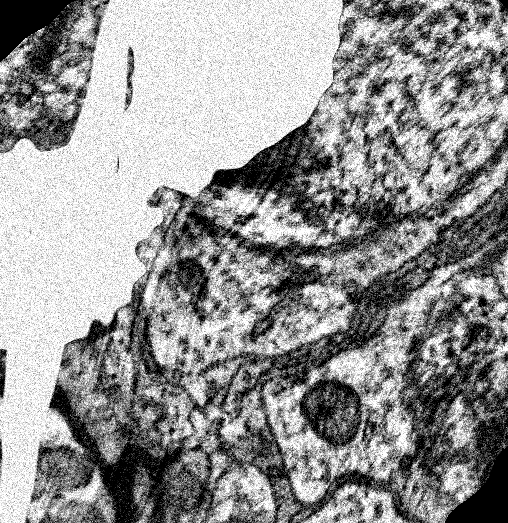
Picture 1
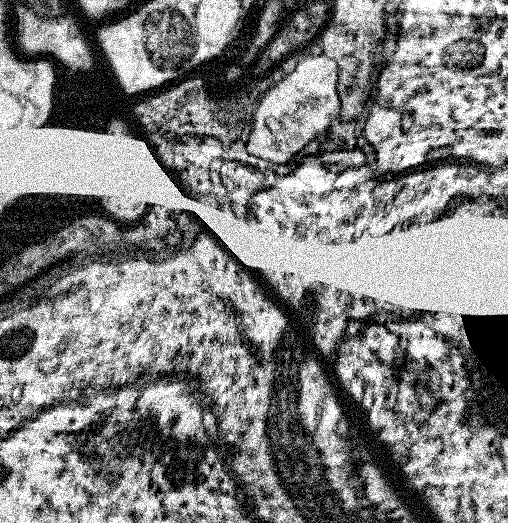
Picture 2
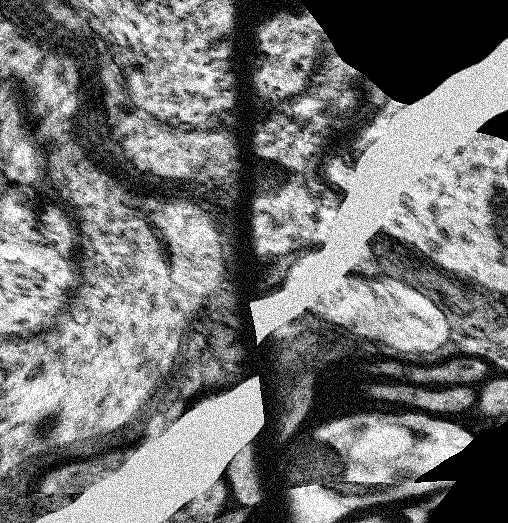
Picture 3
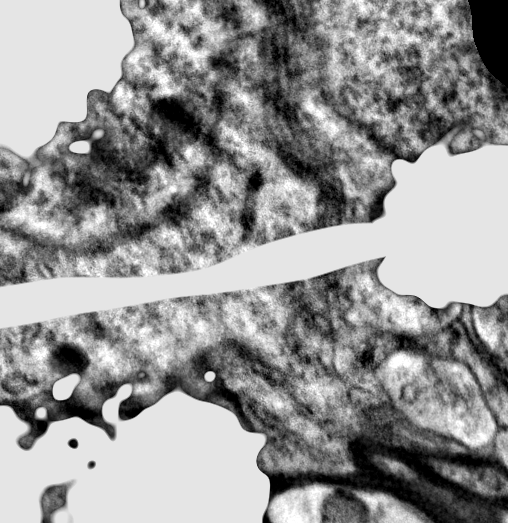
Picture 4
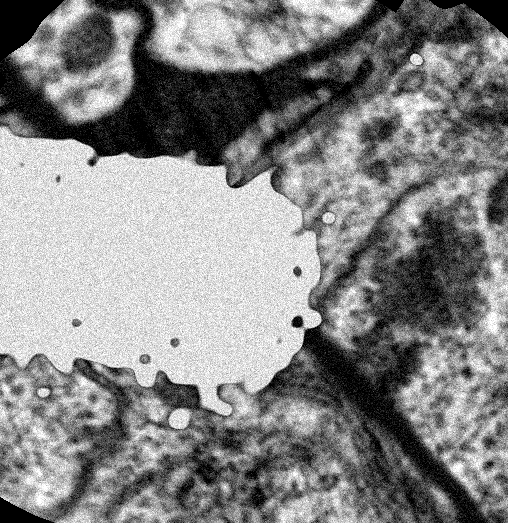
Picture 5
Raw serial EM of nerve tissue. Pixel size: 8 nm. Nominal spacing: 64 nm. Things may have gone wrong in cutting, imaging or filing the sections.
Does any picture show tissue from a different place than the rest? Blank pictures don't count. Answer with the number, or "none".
none

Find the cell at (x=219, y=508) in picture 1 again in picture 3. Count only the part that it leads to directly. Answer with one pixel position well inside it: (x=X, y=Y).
(x=404, y=319)

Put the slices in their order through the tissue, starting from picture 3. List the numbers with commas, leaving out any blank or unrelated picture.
3, 2, 4, 5, 1

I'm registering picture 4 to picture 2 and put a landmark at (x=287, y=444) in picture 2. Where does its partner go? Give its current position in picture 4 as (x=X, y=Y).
(x=271, y=105)

